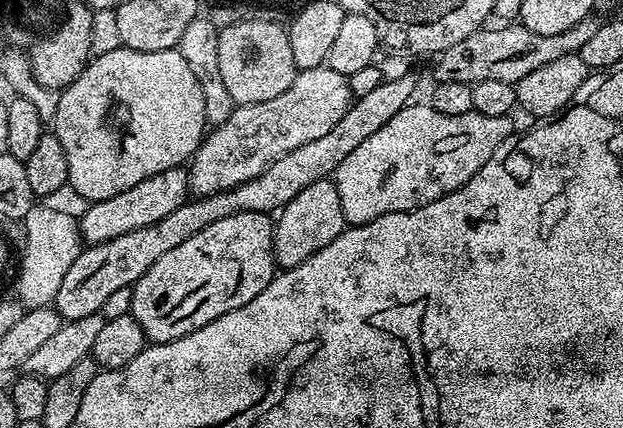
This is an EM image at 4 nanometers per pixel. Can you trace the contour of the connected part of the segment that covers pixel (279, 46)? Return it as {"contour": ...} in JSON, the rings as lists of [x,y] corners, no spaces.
{"contour":[[[275,20],[237,21],[227,28],[219,29],[217,59],[221,65],[221,82],[225,82],[225,90],[229,90],[229,98],[233,98],[236,105],[269,102],[269,98],[277,98],[277,94],[285,94],[285,90],[293,86],[297,71],[293,62],[293,49],[289,47],[287,28]]]}

